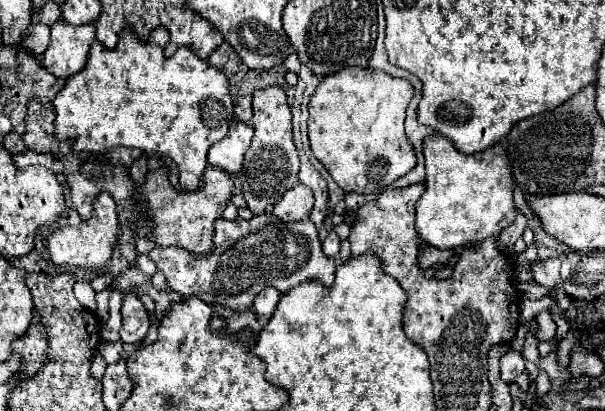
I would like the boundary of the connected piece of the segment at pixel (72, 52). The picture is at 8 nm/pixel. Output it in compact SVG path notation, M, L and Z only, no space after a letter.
M58 22L52 26L50 46L44 52L44 68L58 78L70 78L72 74L80 72L80 68L84 68L90 44L94 40L94 24L74 26L68 22Z

